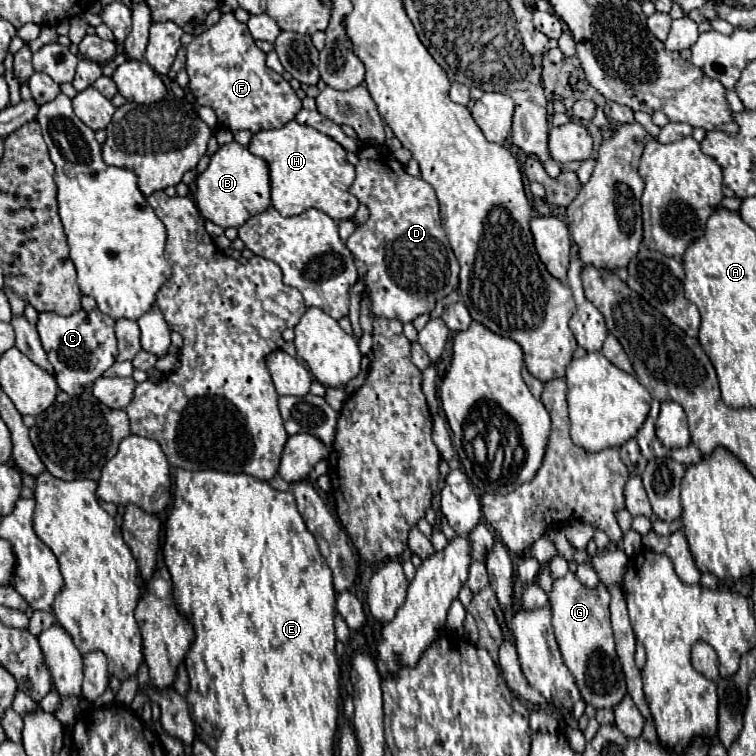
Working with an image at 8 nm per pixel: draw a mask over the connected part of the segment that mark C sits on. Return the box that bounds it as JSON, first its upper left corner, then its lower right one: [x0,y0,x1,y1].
[38,309,118,395]

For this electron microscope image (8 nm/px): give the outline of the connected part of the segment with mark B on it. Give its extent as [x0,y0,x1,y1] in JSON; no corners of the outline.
[196,141,270,227]

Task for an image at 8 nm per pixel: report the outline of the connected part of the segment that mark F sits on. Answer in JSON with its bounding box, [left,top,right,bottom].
[180,13,302,133]

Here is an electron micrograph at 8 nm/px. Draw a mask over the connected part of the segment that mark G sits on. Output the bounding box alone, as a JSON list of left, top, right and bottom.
[548,573,626,709]

